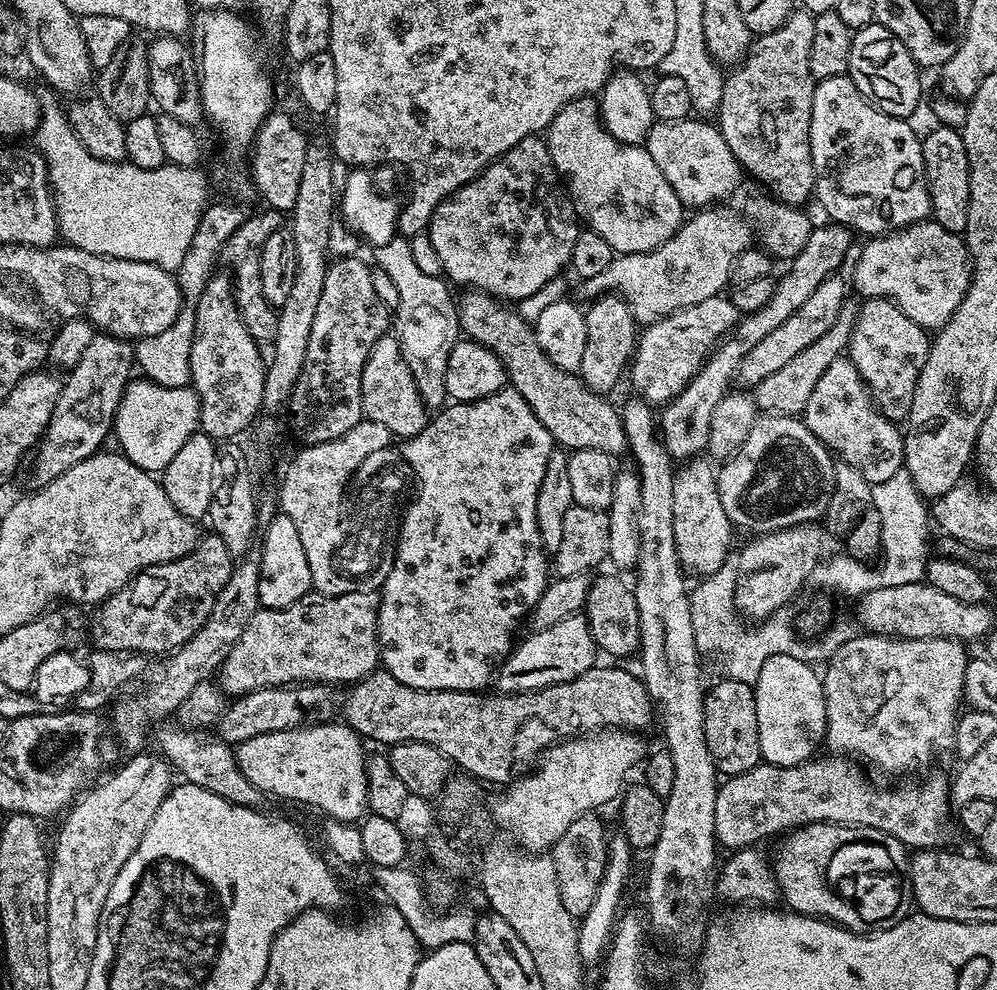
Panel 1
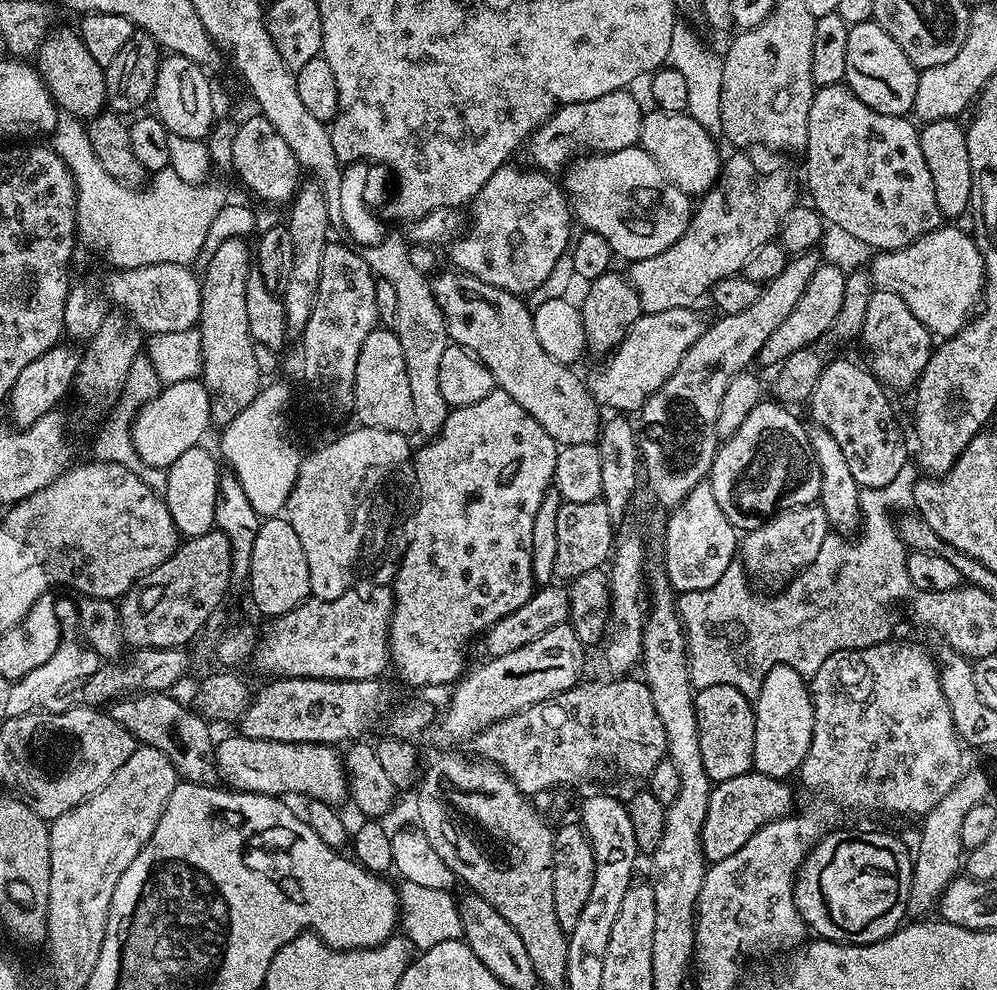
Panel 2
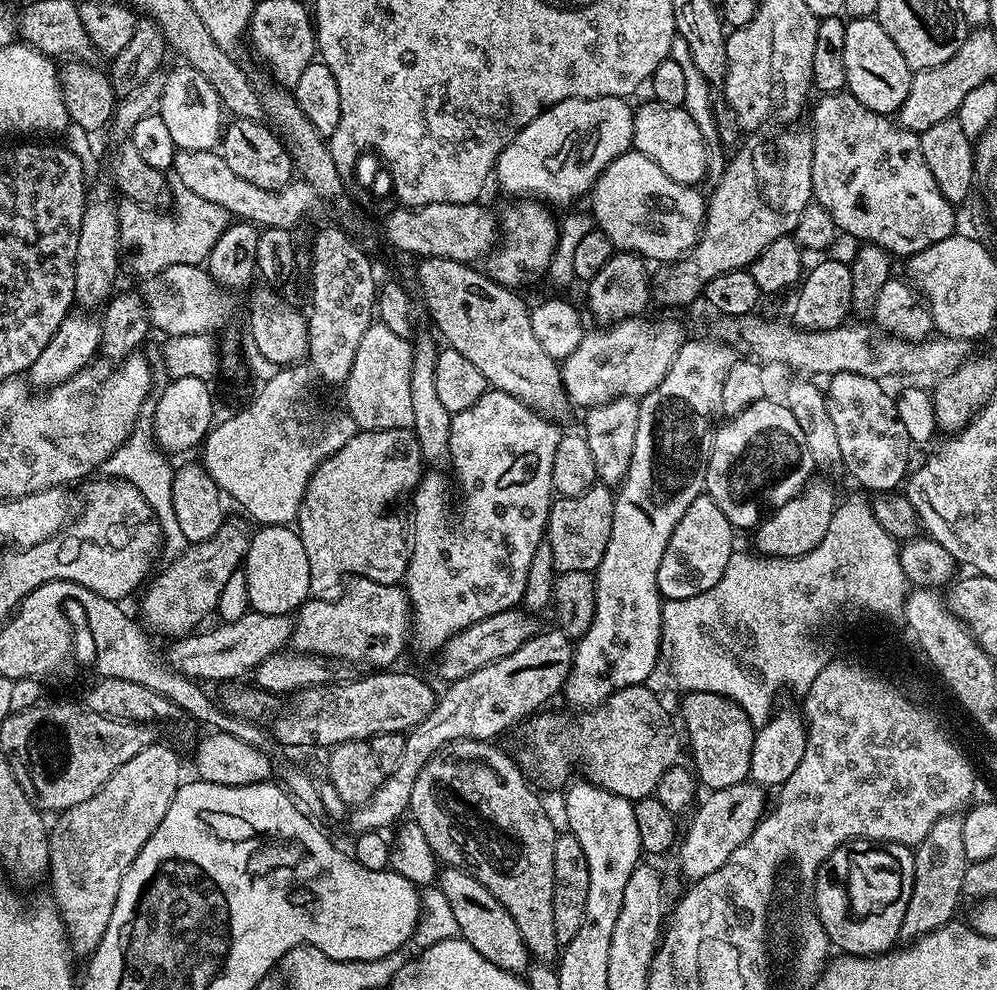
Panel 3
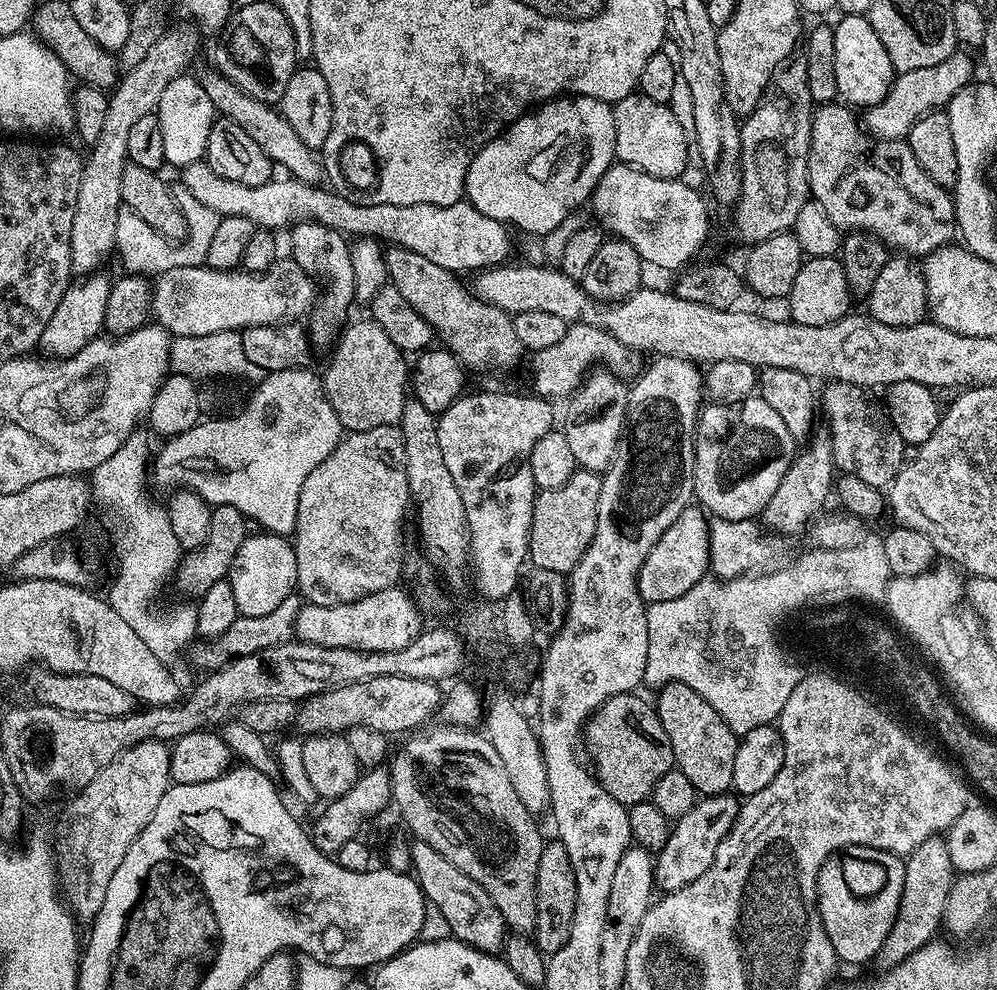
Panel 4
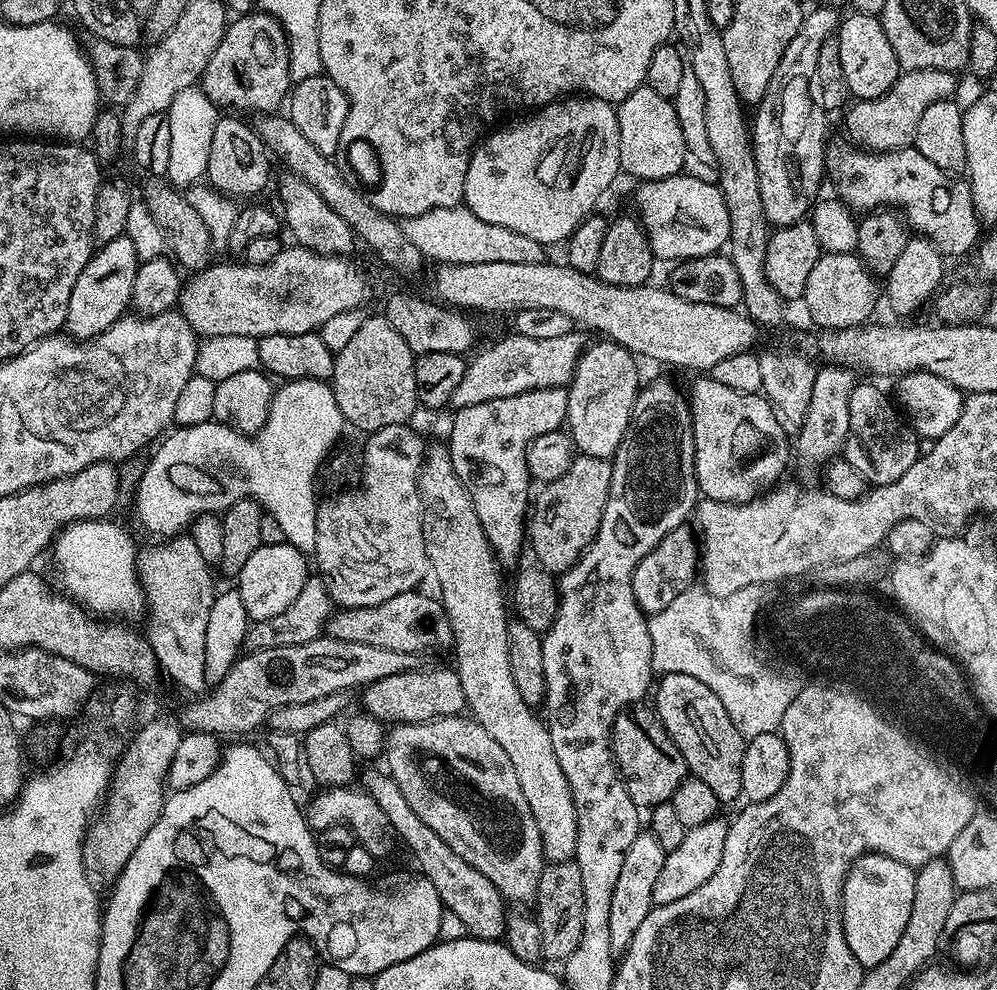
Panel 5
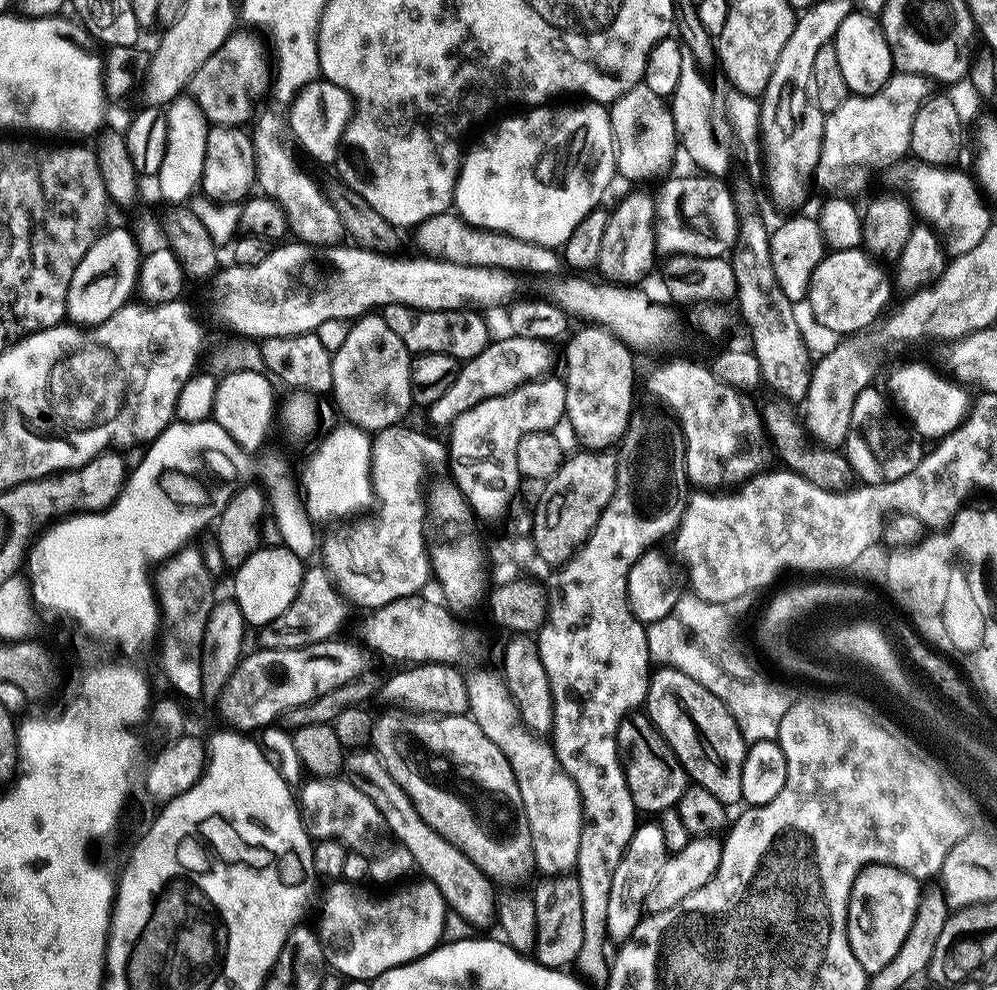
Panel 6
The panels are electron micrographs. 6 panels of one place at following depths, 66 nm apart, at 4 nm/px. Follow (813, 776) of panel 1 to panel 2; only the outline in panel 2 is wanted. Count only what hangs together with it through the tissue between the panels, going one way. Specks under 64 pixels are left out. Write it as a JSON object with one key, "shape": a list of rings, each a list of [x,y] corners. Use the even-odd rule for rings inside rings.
{"shape":[[[758,771],[738,774],[738,778],[726,778],[713,787],[710,794],[710,806],[706,810],[706,822],[702,826],[702,850],[704,859],[715,862],[722,858],[730,858],[762,826],[780,820],[793,811],[792,788],[787,779],[770,777]]]}

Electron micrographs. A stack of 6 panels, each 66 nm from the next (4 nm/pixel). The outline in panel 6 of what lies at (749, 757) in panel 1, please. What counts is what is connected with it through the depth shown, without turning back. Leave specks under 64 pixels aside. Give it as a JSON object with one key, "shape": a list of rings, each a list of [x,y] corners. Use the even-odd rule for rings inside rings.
{"shape":[[[660,666],[651,673],[648,682],[646,715],[660,731],[671,752],[680,759],[695,787],[710,790],[710,794],[726,806],[741,803],[746,745],[738,730],[738,722],[734,722],[730,710],[726,710],[718,697],[677,668]]]}

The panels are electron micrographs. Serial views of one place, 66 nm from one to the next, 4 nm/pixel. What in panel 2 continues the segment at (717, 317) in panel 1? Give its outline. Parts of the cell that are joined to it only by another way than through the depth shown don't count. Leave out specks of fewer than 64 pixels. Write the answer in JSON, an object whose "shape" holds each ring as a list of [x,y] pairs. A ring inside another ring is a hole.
{"shape":[[[688,307],[663,310],[662,313],[641,314],[628,327],[627,334],[624,335],[615,352],[605,359],[608,361],[598,365],[589,376],[586,376],[586,385],[597,403],[605,409],[607,407],[616,408],[612,410],[620,414],[639,413],[645,402],[670,378],[670,374],[674,374],[674,370],[678,370],[686,350],[690,346],[694,346],[694,342],[698,342],[698,338],[702,338],[706,320],[703,320],[696,311],[695,307]]]}

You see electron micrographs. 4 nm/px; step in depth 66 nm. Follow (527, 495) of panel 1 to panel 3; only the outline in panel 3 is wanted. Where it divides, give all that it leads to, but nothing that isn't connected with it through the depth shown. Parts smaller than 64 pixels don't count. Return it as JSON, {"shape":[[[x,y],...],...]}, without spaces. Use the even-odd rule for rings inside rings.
{"shape":[[[489,390],[469,406],[467,410],[455,413],[450,422],[450,442],[448,443],[448,460],[452,464],[452,472],[456,475],[456,484],[460,487],[460,517],[452,516],[448,509],[448,496],[444,493],[444,480],[438,473],[432,472],[423,477],[414,489],[414,495],[410,501],[410,555],[408,557],[408,569],[404,575],[402,584],[408,594],[410,605],[410,644],[420,652],[439,653],[440,648],[455,632],[466,630],[474,622],[482,622],[482,618],[490,618],[502,610],[510,610],[517,607],[522,601],[523,592],[526,590],[527,574],[530,571],[530,562],[535,554],[535,548],[539,546],[545,537],[548,526],[548,512],[552,509],[554,489],[552,487],[552,466],[554,450],[558,448],[562,432],[551,419],[547,419],[537,413],[528,405],[524,405],[518,398],[510,394]]]}

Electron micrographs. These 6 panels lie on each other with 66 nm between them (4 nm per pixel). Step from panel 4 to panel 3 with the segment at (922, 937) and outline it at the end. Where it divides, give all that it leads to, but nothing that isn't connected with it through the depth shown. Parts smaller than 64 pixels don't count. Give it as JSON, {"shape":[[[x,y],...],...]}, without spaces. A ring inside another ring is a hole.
{"shape":[[[959,813],[943,816],[930,828],[929,834],[915,847],[915,874],[910,902],[903,915],[901,937],[908,942],[928,935],[934,929],[951,923],[959,900],[962,900],[965,870],[965,846],[962,839],[963,817]]]}

